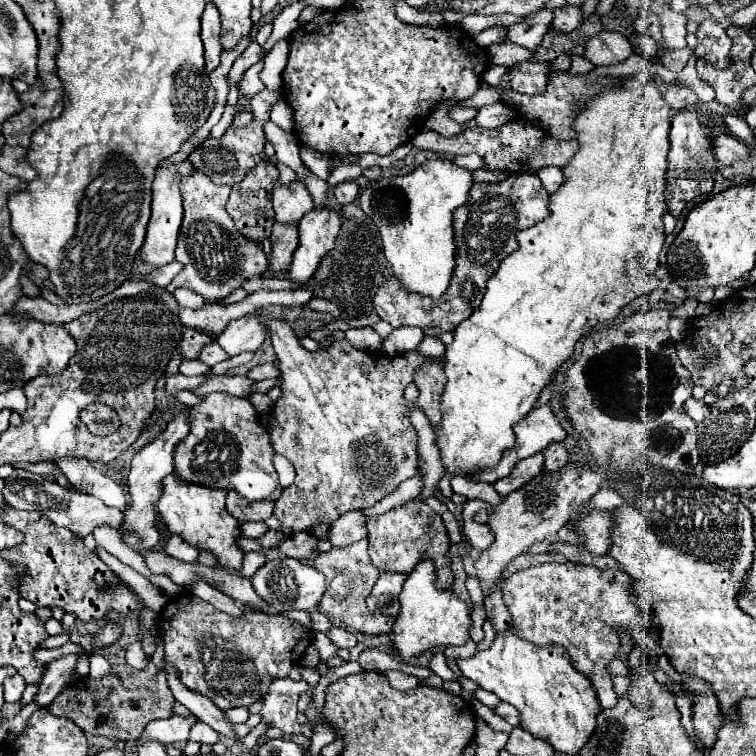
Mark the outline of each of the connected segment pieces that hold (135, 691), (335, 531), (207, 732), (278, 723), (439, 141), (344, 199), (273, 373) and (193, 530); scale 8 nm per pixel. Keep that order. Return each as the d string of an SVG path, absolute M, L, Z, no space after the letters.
M152 660L146 662L144 670L136 670L130 664L112 666L112 674L114 676L106 676L106 680L82 678L74 688L58 694L48 706L48 712L72 720L88 734L116 736L124 742L136 740L150 720L174 716L174 696L166 684L166 672L156 668Z
M360 510L348 512L340 516L332 526L330 526L330 542L336 548L346 548L362 538L366 538L366 528L364 528L366 516Z
M196 722L190 730L190 740L194 742L200 742L200 744L216 744L218 742L218 732L212 730L208 724L204 722Z
M274 680L268 688L268 694L264 696L264 704L260 710L262 722L280 728L286 734L302 734L302 726L296 720L296 702L304 690L310 690L310 686L304 680Z
M512 120L506 122L498 128L466 128L456 136L442 136L438 132L432 130L422 130L420 134L416 134L412 138L412 144L416 148L422 150L432 150L440 156L448 156L448 158L456 158L456 156L464 156L464 154L478 154L484 164L482 168L488 172L502 172L502 174L536 174L538 170L546 168L546 166L558 166L564 168L570 158L578 152L578 142L570 140L556 140L552 136L546 136L544 130L540 130L534 124L522 124L522 120Z
M342 182L334 188L334 196L340 204L350 204L358 198L358 184L356 182Z
M266 362L266 364L260 364L260 366L254 366L250 372L248 372L248 376L252 378L252 380L266 380L266 378L276 378L278 376L278 368L276 368L276 364L274 362Z
M170 474L162 480L162 494L156 500L156 510L160 512L164 524L172 534L182 536L196 548L210 550L212 554L216 554L218 564L238 570L242 566L242 556L244 556L244 552L234 544L236 538L240 536L240 524L234 516L228 514L224 498L226 490L222 488L200 486L194 482L186 482L176 474Z

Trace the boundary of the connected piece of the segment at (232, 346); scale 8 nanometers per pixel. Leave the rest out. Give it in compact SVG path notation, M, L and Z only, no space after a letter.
M246 314L232 320L216 338L216 342L231 358L243 352L255 352L262 346L266 334L267 330L260 324L260 320L252 314Z

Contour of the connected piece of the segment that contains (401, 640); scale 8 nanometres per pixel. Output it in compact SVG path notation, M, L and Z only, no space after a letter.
M422 560L404 582L404 590L400 594L402 608L394 624L394 634L396 634L394 648L404 658L418 656L424 650L434 646L448 646L448 644L462 646L470 640L468 632L472 628L472 616L470 616L472 606L466 604L464 598L456 596L452 586L438 588L436 580L438 580L438 574L436 574L434 562Z

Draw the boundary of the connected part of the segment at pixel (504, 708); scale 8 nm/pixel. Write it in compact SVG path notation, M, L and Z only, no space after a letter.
M500 702L498 706L496 706L496 714L500 714L508 724L512 724L512 726L520 726L520 712L514 708L514 706L510 706L510 704L506 704L506 702Z

